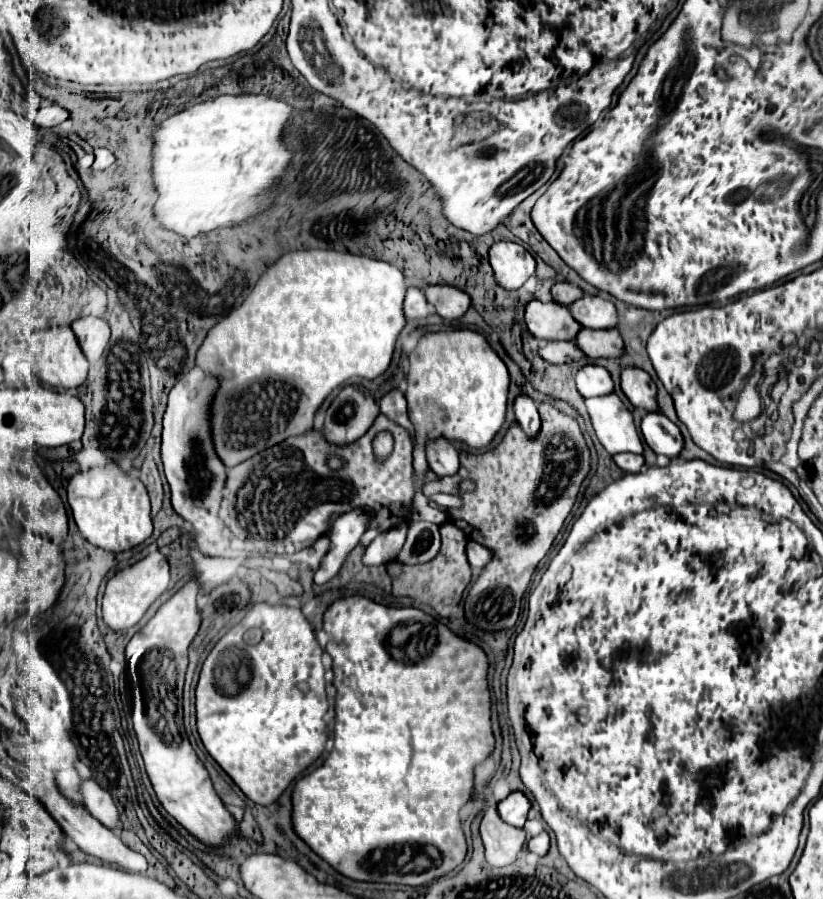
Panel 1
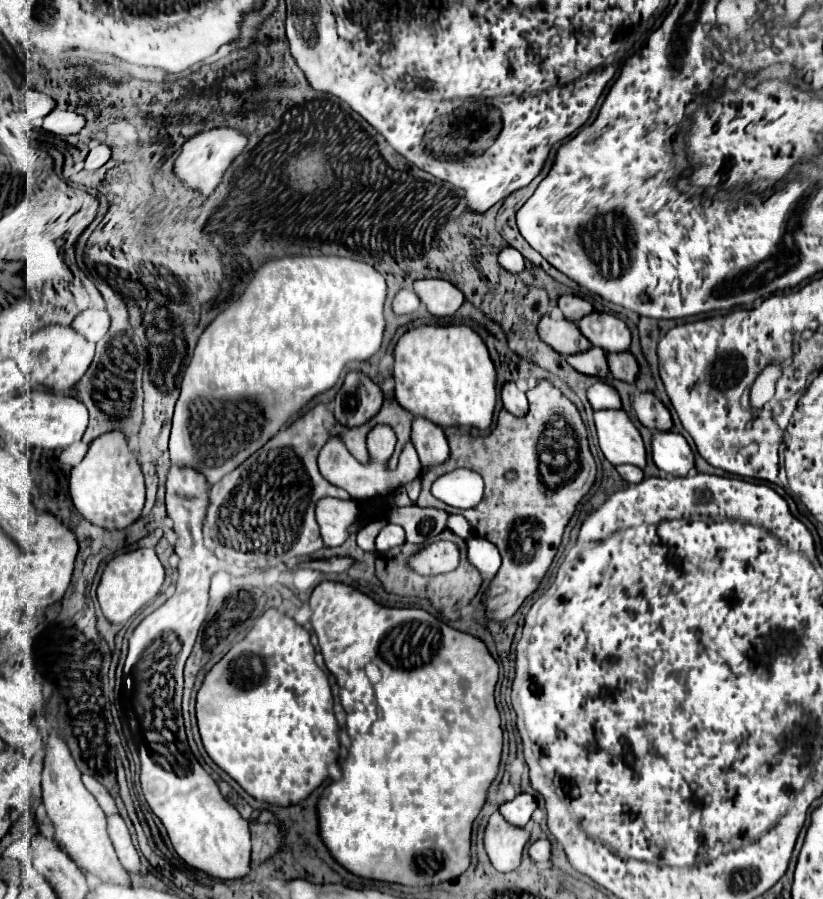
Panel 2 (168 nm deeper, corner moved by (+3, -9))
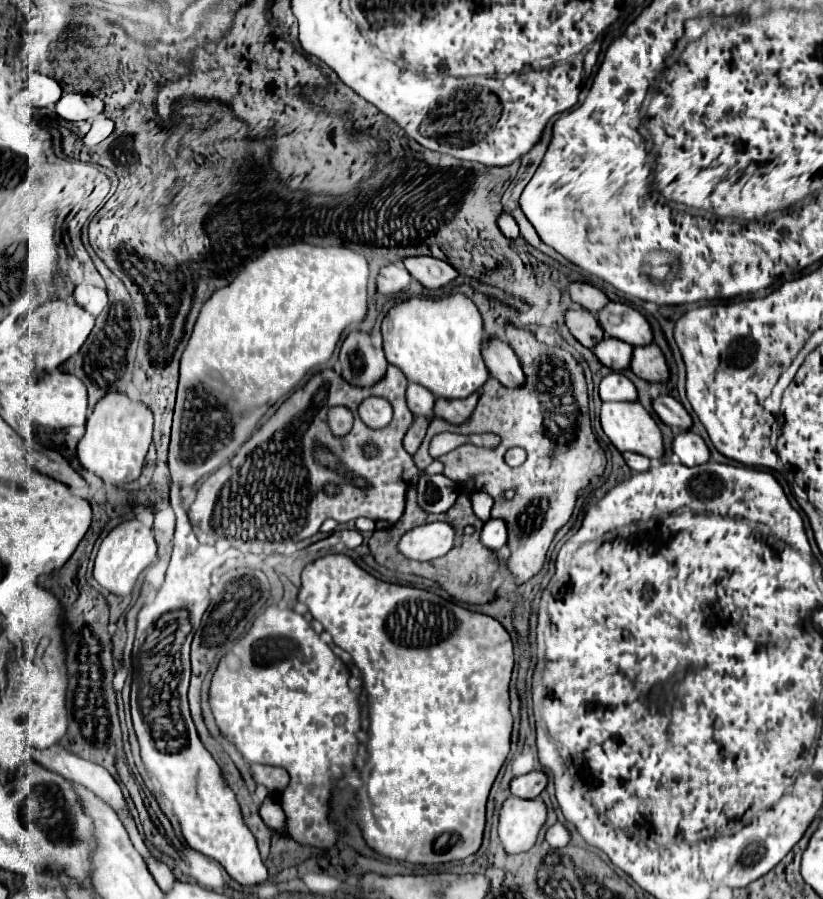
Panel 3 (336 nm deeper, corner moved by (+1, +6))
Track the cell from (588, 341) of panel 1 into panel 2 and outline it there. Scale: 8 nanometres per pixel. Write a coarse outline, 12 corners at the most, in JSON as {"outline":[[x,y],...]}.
{"outline":[[608,352],[610,374],[634,382],[638,364],[630,352]]}

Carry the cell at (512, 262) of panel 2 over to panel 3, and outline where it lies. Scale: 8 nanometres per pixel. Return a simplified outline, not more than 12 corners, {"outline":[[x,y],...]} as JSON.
{"outline":[[500,213],[498,227],[506,237],[520,235],[514,217]]}

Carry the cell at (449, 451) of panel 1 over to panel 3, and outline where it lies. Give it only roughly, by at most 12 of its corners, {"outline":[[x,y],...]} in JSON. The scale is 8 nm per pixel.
{"outline":[[408,383],[406,401],[414,415],[432,417],[436,397]]}

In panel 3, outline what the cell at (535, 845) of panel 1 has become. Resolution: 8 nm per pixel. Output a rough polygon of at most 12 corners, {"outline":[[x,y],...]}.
{"outline":[[562,823],[548,829],[550,847],[566,847],[570,833]]}

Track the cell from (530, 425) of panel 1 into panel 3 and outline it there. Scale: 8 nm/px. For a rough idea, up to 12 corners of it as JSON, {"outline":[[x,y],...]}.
{"outline":[[498,335],[484,341],[490,377],[518,387],[524,373],[514,349]]}

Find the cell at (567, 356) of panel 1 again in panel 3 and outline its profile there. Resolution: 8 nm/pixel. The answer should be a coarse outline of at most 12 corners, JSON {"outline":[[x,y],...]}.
{"outline":[[606,337],[592,351],[602,365],[630,367],[632,345]]}

